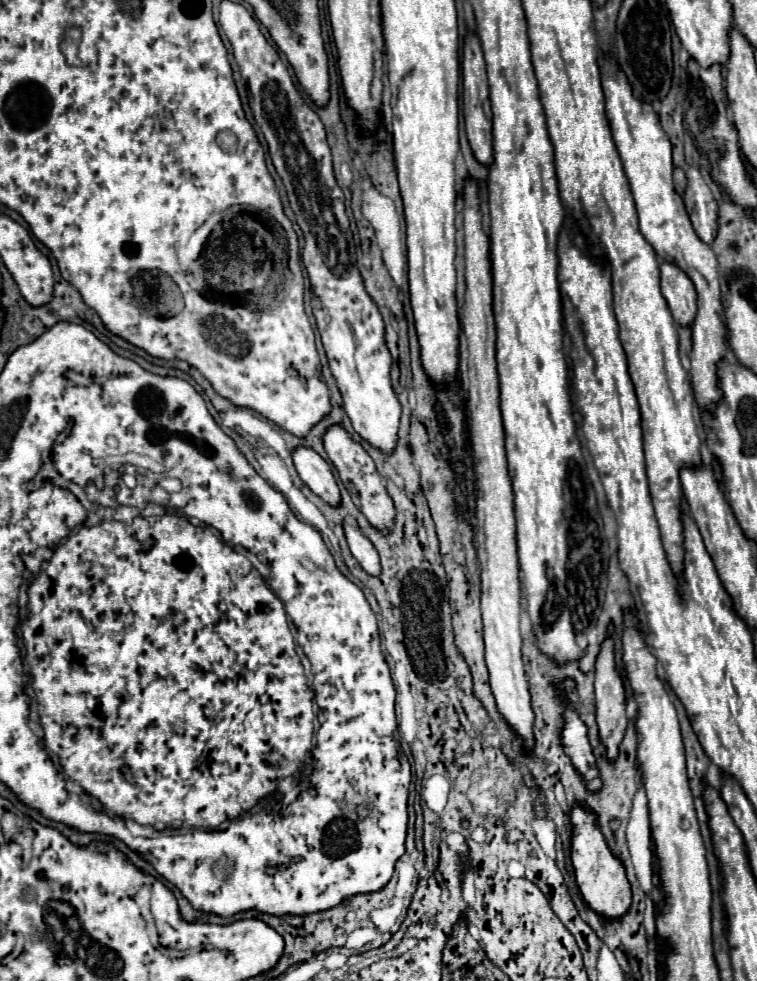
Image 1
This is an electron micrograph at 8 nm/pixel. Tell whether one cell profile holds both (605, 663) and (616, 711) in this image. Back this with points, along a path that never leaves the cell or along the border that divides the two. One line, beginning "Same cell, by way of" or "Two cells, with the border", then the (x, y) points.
Same cell, by way of (616, 687)

